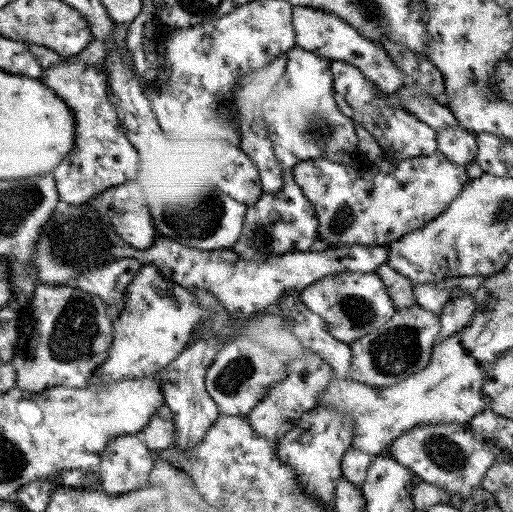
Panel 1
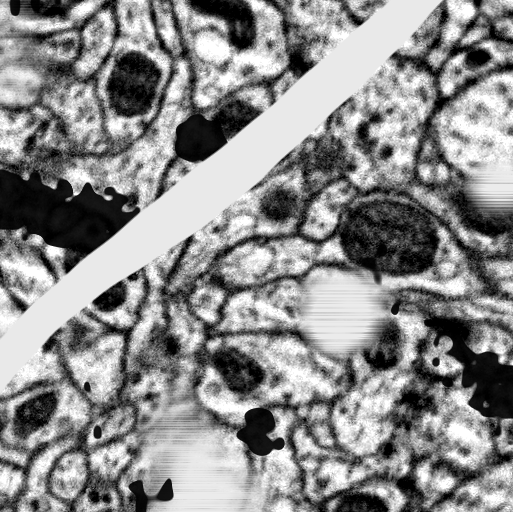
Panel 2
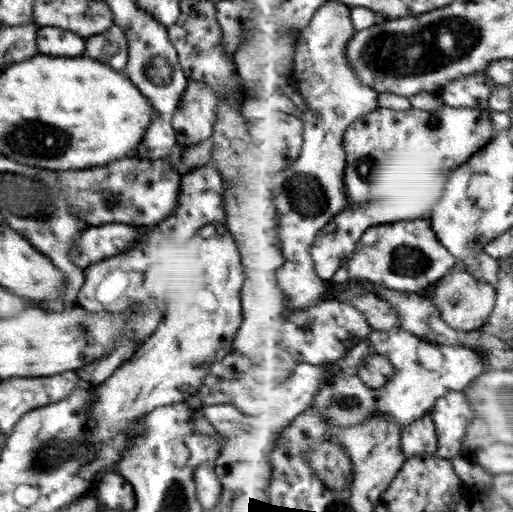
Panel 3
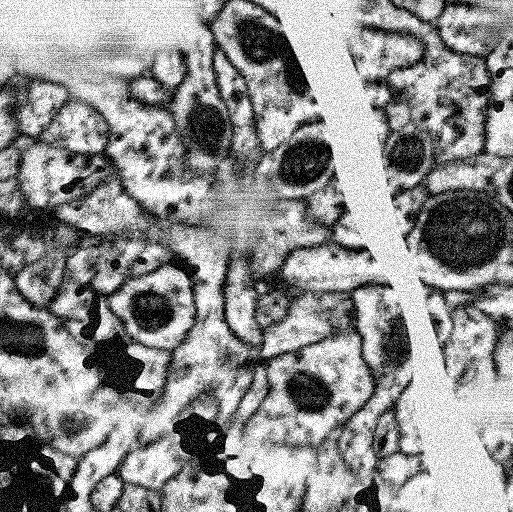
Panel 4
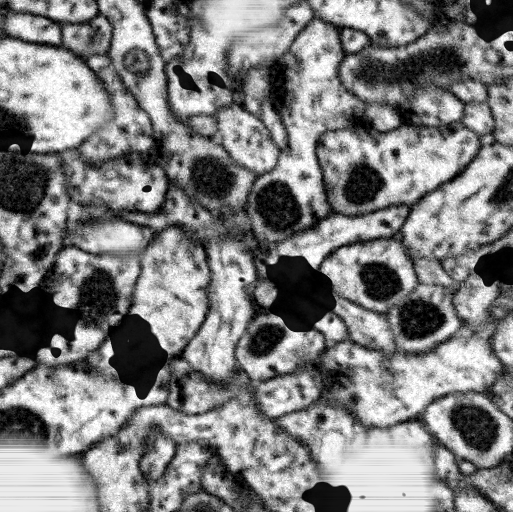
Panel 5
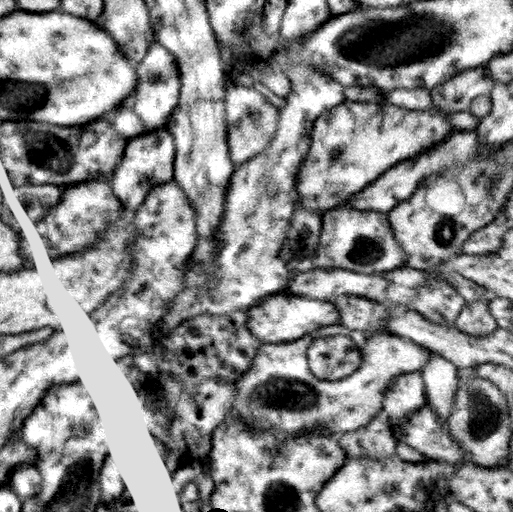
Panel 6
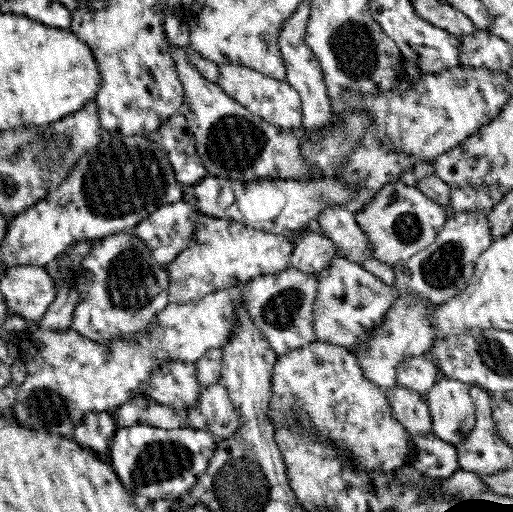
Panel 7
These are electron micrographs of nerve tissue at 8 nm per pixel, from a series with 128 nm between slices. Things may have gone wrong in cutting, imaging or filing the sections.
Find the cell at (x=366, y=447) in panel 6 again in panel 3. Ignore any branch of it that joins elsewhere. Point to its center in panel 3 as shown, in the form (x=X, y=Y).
(x=419, y=437)

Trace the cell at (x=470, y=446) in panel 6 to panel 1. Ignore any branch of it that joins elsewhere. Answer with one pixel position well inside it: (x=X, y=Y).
(x=447, y=455)

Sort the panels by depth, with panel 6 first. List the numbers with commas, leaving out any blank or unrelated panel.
6, 3, 5, 1, 7, 2, 4

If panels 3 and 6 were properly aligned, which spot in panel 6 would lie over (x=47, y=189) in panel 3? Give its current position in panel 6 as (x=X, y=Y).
(x=2, y=142)

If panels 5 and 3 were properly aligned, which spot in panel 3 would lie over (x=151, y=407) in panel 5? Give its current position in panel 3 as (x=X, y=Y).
(x=190, y=414)

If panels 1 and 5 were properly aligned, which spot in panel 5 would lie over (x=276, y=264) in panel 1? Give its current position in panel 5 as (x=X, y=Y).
(x=295, y=230)

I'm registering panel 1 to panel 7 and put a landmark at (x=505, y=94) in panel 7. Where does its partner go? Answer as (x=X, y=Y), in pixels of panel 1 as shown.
(x=465, y=181)

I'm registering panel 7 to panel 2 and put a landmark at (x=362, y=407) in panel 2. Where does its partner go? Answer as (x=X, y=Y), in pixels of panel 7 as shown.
(x=156, y=349)

